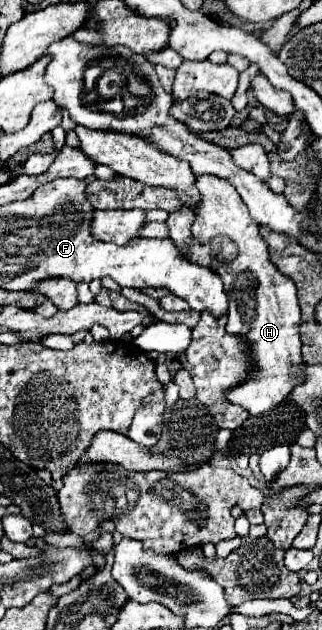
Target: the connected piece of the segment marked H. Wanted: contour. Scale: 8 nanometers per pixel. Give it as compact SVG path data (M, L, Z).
M198 176L196 178L196 188L200 192L200 204L196 210L196 218L192 222L192 236L200 238L202 242L226 234L230 236L236 244L238 244L238 258L230 264L220 264L214 272L224 280L224 288L230 300L230 308L228 308L228 324L226 324L226 332L234 334L234 336L242 336L248 340L248 344L254 350L254 360L252 360L252 370L250 374L238 382L234 388L224 392L224 398L230 404L236 404L240 408L244 408L248 414L252 416L260 416L268 410L274 410L278 404L286 402L288 394L304 382L302 374L294 374L290 368L292 366L304 366L302 360L302 342L300 342L300 306L298 306L298 296L296 296L296 286L294 282L284 276L282 272L278 272L278 268L272 264L270 254L268 254L268 244L262 240L262 236L258 234L258 224L256 220L250 216L246 204L242 204L242 198L238 196L236 188L226 184L226 180L218 180L216 176Z

